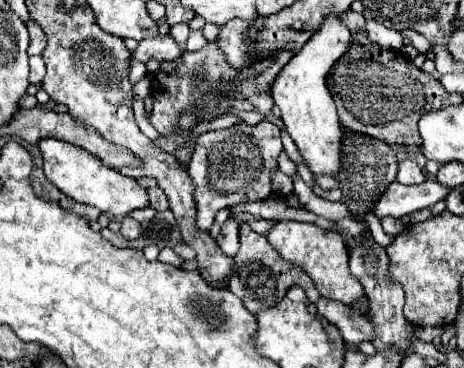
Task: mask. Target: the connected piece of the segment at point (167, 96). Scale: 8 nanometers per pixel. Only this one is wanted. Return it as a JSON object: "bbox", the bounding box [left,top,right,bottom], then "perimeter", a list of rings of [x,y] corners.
{"bbox":[150,39,292,135],"perimeter":[[[218,39],[208,41],[200,51],[184,51],[184,55],[176,61],[162,61],[156,73],[150,73],[150,95],[154,101],[150,123],[162,135],[170,135],[174,131],[174,123],[178,123],[178,115],[182,111],[198,111],[198,125],[210,123],[212,119],[226,115],[230,107],[230,97],[236,101],[248,101],[254,111],[268,115],[272,111],[274,101],[270,99],[270,83],[278,77],[278,71],[292,59],[292,51],[278,49],[266,57],[248,57],[250,63],[242,67],[242,71],[234,71],[222,49],[218,47]]]}

